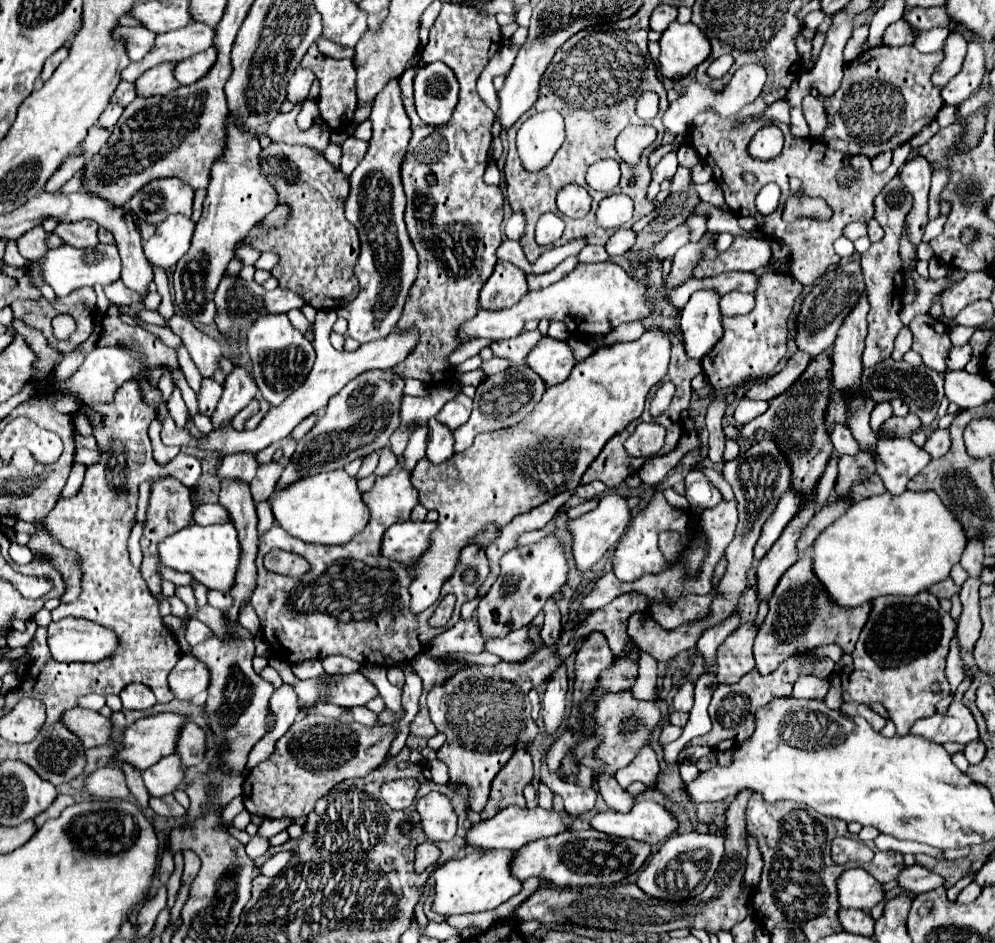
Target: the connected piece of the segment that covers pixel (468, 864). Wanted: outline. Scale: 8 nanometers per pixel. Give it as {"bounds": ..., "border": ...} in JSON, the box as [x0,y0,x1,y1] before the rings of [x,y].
{"bounds":[433,850,521,916],"border":[[[473,850],[463,858],[453,858],[435,870],[433,910],[441,916],[491,910],[521,892],[521,880],[513,876],[511,862],[515,850]]]}

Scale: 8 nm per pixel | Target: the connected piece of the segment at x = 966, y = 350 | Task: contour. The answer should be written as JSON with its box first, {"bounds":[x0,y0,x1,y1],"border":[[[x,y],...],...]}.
{"bounds":[945,344,971,370],"border":[[[965,344],[965,346],[951,346],[947,358],[945,358],[945,364],[947,364],[947,370],[961,370],[971,358],[971,346]]]}

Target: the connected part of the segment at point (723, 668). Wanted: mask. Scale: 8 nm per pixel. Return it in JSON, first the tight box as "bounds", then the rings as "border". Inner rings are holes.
{"bounds":[717,622,759,684],"border":[[[747,622],[741,628],[737,628],[733,634],[729,634],[727,640],[717,648],[719,684],[733,684],[755,666],[751,648],[757,632],[759,626],[755,622]]]}

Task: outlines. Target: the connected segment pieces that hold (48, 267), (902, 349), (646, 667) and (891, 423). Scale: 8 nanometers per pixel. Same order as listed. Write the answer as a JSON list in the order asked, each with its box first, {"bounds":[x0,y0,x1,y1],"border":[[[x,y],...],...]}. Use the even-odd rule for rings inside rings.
[{"bounds":[39,244,121,296],"border":[[[63,244],[61,248],[51,250],[43,260],[39,260],[39,266],[43,268],[43,280],[55,290],[57,296],[67,296],[81,286],[107,286],[111,282],[117,282],[121,276],[121,258],[115,244],[97,244],[95,248],[85,250]]]},{"bounds":[891,326,911,360],"border":[[[905,326],[903,332],[899,332],[899,336],[895,340],[895,350],[893,350],[891,358],[893,360],[903,360],[903,356],[905,356],[907,350],[911,350],[911,330]]]},{"bounds":[633,652,657,700],"border":[[[643,652],[639,658],[639,676],[637,676],[637,682],[633,686],[635,696],[647,698],[647,700],[655,698],[653,696],[655,680],[657,680],[657,662],[647,652]]]},{"bounds":[879,414,921,438],"border":[[[907,414],[903,418],[891,416],[887,422],[883,422],[879,430],[879,438],[889,438],[889,436],[909,436],[915,430],[921,428],[921,420],[915,414]]]}]

